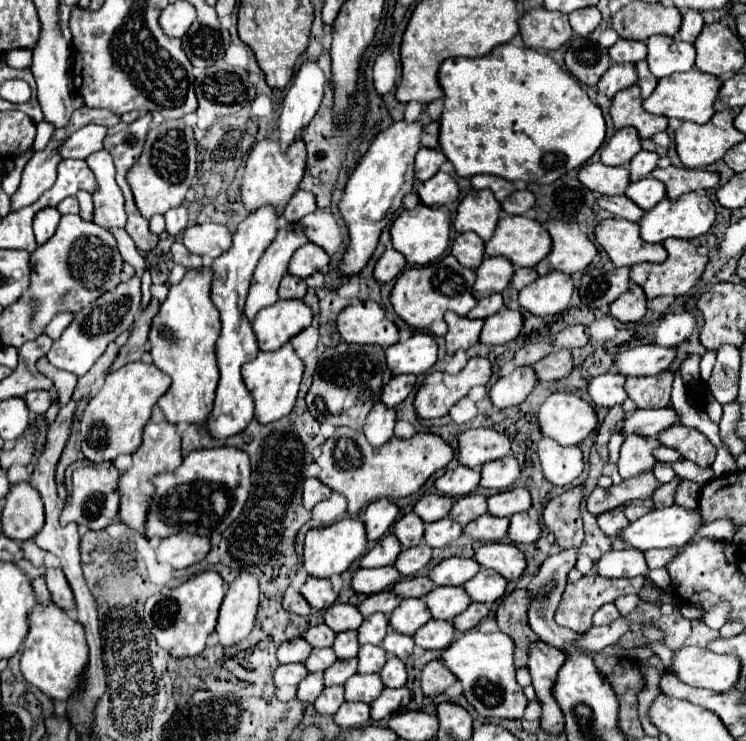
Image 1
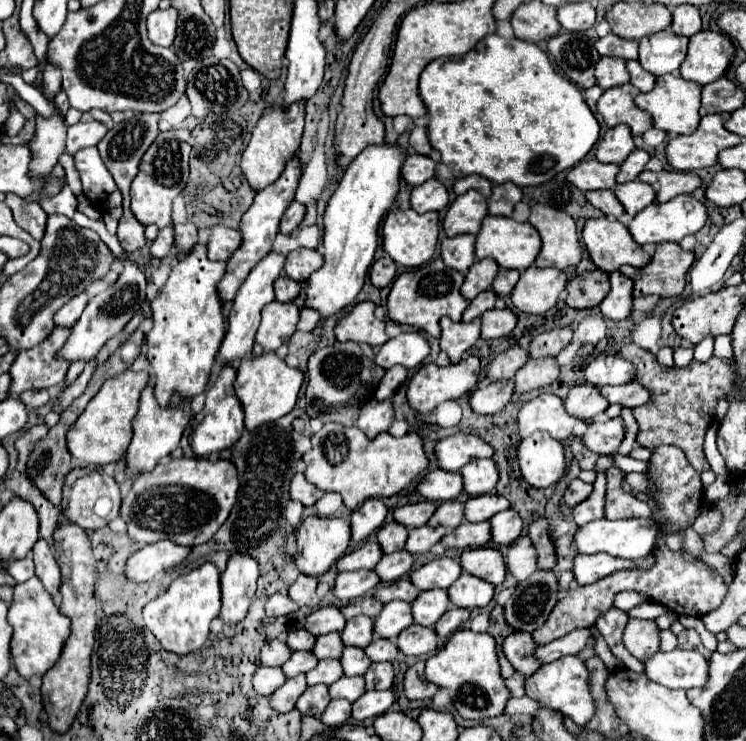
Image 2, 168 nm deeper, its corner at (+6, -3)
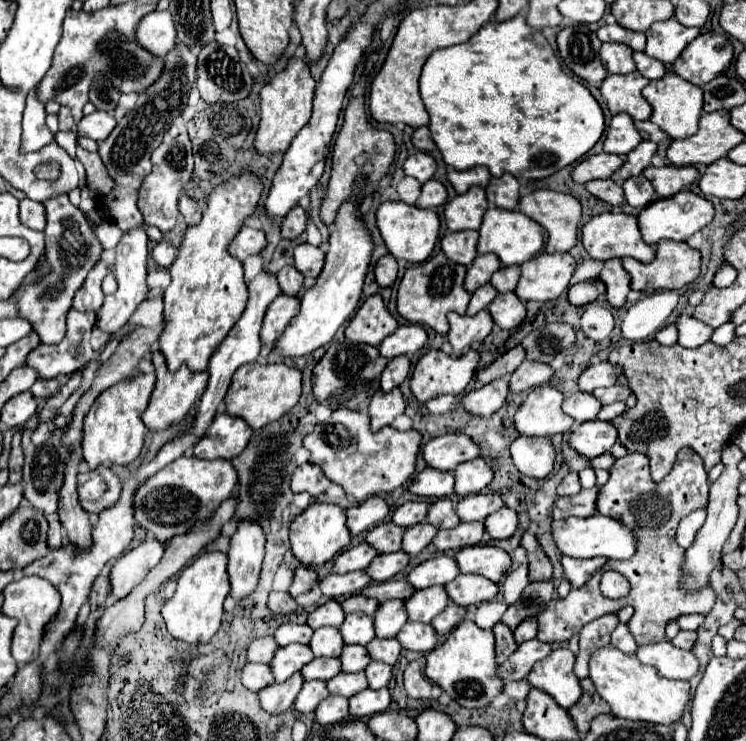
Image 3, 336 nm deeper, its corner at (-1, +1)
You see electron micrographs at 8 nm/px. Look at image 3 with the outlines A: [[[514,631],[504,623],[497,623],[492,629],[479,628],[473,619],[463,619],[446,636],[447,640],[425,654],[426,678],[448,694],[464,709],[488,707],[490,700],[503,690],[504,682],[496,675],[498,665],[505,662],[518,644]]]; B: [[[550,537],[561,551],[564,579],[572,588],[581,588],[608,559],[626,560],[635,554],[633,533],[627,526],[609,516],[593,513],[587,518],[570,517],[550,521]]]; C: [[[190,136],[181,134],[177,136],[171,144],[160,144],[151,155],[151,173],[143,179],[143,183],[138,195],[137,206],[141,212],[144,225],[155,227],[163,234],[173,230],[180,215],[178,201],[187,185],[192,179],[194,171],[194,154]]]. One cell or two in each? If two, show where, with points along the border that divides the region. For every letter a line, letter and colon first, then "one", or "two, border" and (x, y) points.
A: two, border (492, 629), (494, 660), (498, 664)
B: two, border (562, 555), (573, 558), (602, 556), (607, 559)
C: one

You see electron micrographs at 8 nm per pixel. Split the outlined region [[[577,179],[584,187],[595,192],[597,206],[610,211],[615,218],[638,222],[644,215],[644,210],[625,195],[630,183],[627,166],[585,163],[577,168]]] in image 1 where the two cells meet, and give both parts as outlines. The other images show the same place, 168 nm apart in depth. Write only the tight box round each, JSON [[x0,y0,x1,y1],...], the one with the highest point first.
[[577,162,629,195],[595,195,644,222]]

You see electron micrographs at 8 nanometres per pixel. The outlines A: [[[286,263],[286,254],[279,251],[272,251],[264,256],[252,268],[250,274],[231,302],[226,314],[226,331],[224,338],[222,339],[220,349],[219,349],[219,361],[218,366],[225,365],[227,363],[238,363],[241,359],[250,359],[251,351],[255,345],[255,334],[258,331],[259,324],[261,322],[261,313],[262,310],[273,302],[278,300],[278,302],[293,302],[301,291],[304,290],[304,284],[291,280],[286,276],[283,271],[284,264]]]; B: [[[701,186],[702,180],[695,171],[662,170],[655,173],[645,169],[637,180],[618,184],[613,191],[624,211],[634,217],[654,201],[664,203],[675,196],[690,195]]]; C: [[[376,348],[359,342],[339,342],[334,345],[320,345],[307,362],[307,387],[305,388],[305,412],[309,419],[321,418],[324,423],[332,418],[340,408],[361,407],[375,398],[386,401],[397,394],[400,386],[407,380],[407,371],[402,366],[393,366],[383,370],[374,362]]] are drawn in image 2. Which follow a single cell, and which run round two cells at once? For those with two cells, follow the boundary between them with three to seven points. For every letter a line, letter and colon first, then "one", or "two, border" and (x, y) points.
A: two, border (283, 271), (273, 281), (272, 290), (275, 299)
B: two, border (638, 179), (649, 183), (654, 188), (656, 200)
C: two, border (385, 370), (377, 383), (374, 397)

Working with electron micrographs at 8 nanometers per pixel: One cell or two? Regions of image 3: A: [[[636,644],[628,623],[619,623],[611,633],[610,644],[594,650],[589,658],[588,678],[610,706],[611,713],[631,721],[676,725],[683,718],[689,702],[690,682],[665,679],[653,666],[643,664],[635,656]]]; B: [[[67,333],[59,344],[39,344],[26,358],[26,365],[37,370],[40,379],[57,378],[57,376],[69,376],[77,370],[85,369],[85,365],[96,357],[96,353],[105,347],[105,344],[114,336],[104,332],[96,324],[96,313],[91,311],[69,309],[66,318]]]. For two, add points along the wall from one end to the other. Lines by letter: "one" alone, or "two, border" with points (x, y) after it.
A: two, border (610, 643), (626, 653), (634, 655)
B: two, border (95, 324), (91, 328), (89, 339), (91, 349), (95, 353)

